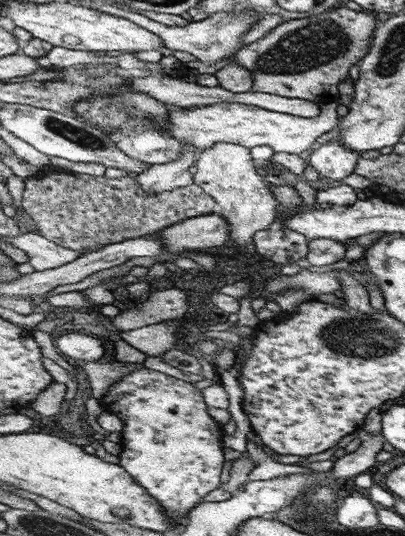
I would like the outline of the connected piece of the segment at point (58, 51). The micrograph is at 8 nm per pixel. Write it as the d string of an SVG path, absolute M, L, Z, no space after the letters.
M54 46L49 54L35 59L41 64L42 68L65 68L75 64L117 64L118 62L117 56L96 56L94 51L71 50L71 48L63 48L63 46Z

